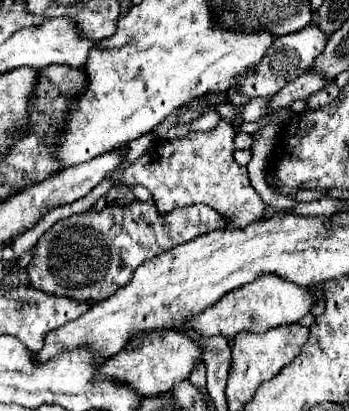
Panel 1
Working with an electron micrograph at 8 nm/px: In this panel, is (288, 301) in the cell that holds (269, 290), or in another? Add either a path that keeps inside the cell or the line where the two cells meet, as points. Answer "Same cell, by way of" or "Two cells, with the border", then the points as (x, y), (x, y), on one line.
Same cell, by way of (284, 296)

